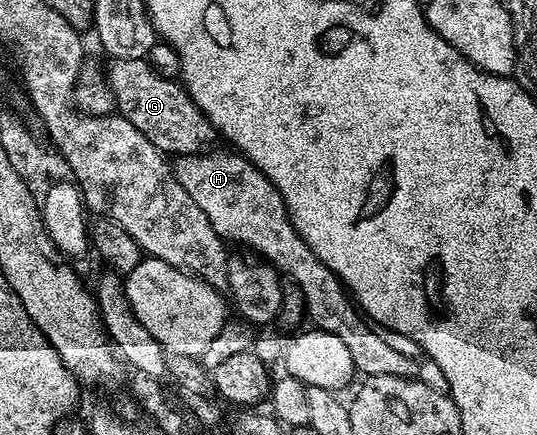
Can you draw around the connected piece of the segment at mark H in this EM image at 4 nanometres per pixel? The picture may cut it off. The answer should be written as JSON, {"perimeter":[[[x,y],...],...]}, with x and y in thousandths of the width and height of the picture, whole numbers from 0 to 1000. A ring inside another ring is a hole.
{"perimeter":[[[393,349],[328,359],[322,395],[330,421],[352,444],[352,457],[359,457],[359,467],[367,467],[374,485],[382,485],[382,503],[389,503],[397,531],[404,531],[404,540],[417,556],[439,554],[445,563],[477,572],[490,589],[484,593],[516,630],[529,639],[534,634],[533,644],[561,669],[570,726],[581,738],[577,745],[601,763],[628,770],[650,798],[650,814],[655,816],[657,834],[670,860],[683,867],[754,867],[764,876],[782,876],[791,890],[812,894],[816,903],[832,903],[832,874],[810,834],[745,816],[732,807],[726,782],[711,784],[696,766],[700,759],[672,726],[639,648],[618,618],[605,614],[590,595],[590,586],[583,586],[575,559],[561,549],[534,492],[531,462],[523,457],[505,414],[443,349]]]}

